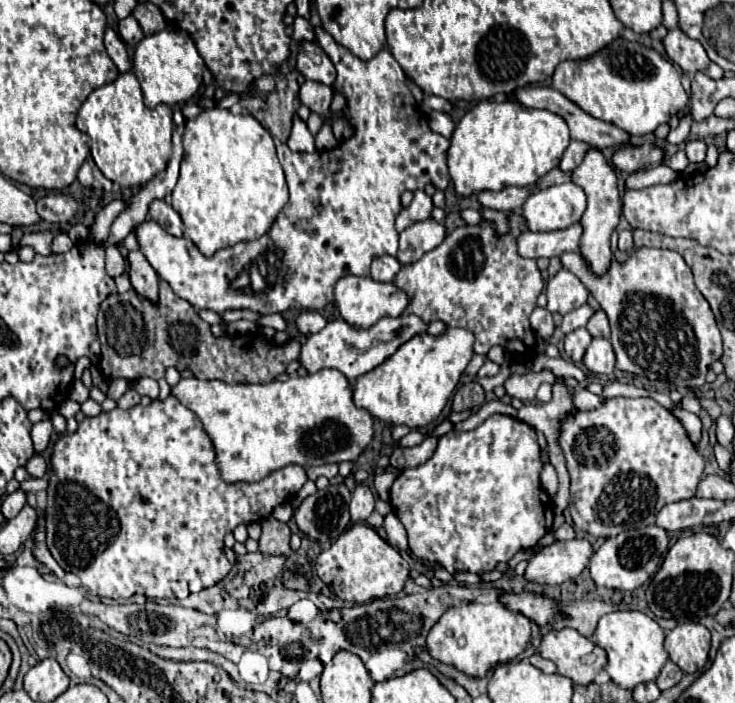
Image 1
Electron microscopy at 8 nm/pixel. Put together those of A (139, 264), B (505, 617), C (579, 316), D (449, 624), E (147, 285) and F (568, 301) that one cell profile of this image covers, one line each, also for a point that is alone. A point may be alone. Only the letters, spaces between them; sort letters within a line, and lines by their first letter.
A E
B D
C
F

